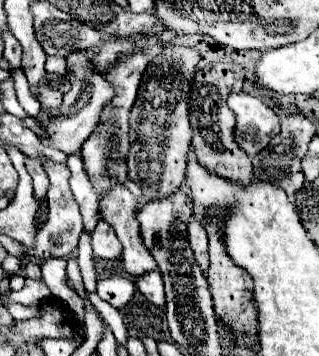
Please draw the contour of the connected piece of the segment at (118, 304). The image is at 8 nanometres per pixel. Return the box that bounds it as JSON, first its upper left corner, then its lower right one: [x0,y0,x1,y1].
[97,278,135,310]

